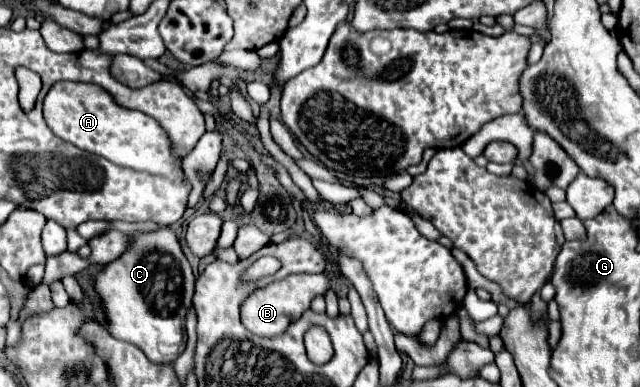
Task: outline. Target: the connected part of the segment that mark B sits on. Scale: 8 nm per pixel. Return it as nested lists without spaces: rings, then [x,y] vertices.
[[[325,273],[319,275],[289,275],[281,281],[273,281],[263,289],[255,289],[241,303],[241,323],[259,337],[275,337],[285,333],[289,323],[293,323],[305,309],[309,309],[311,299],[315,295],[323,295],[329,289],[329,281]]]

